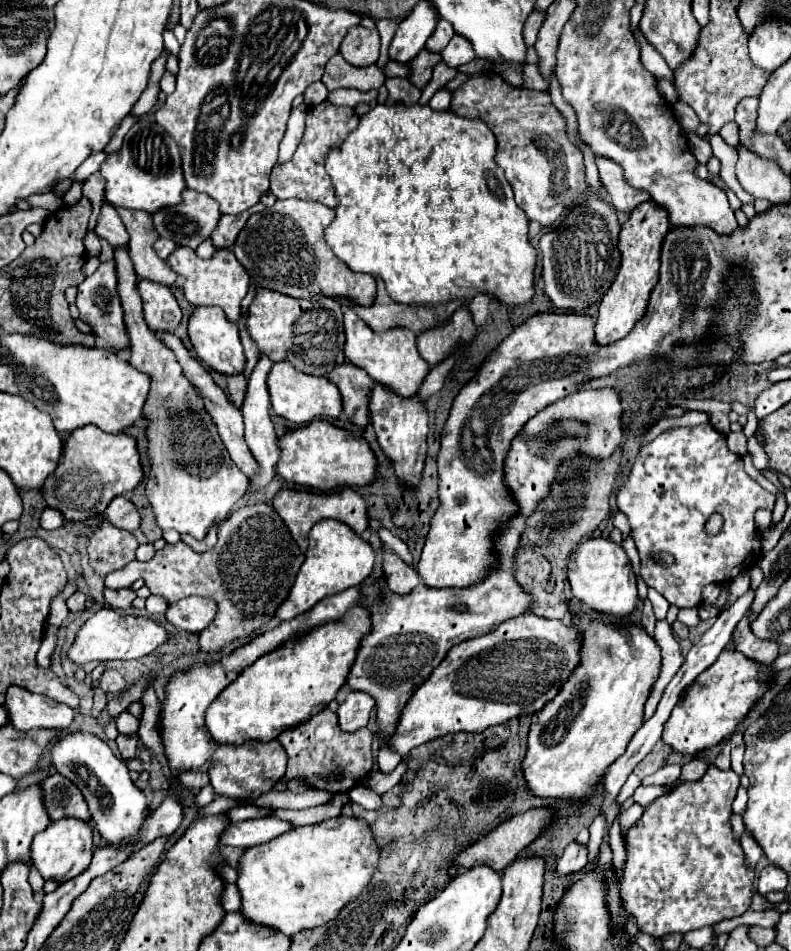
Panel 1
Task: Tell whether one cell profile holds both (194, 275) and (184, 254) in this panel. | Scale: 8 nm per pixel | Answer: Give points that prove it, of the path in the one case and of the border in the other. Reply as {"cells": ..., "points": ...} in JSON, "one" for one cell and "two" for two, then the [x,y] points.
{"cells":"one","points":[[187,266]]}

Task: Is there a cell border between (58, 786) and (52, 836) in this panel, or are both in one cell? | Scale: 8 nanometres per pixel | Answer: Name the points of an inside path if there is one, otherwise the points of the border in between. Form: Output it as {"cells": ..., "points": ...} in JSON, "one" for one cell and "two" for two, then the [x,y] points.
{"cells":"two","points":[[51,821],[56,821],[60,818],[65,817],[76,817],[77,819],[91,821]]}

